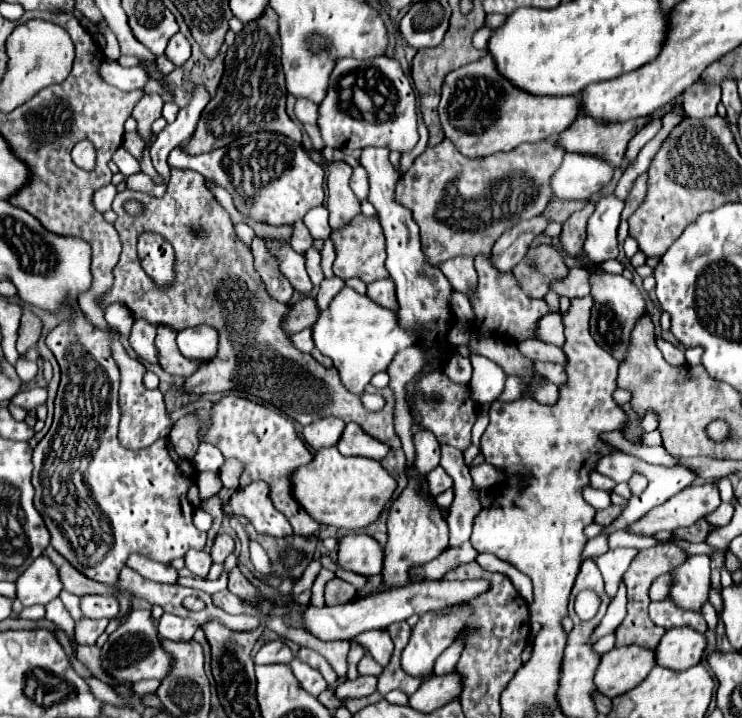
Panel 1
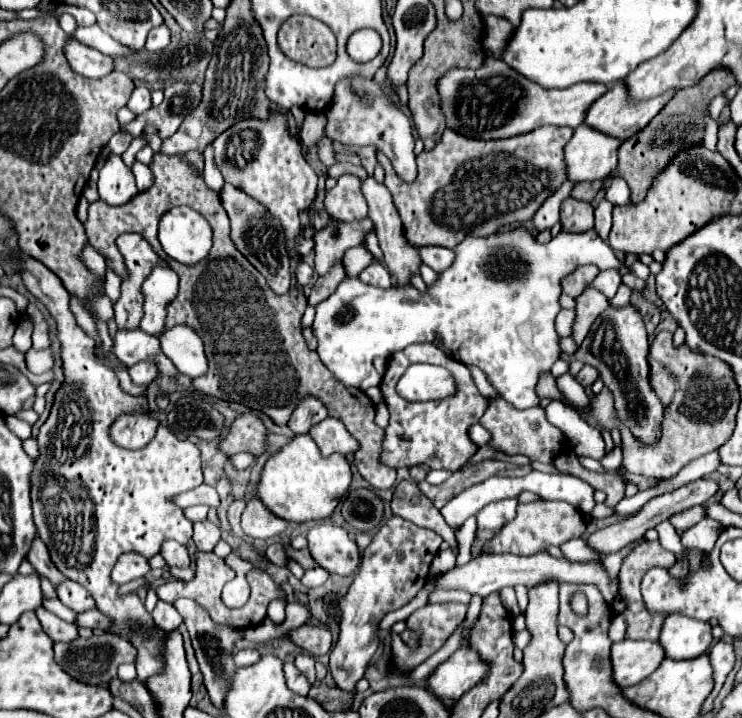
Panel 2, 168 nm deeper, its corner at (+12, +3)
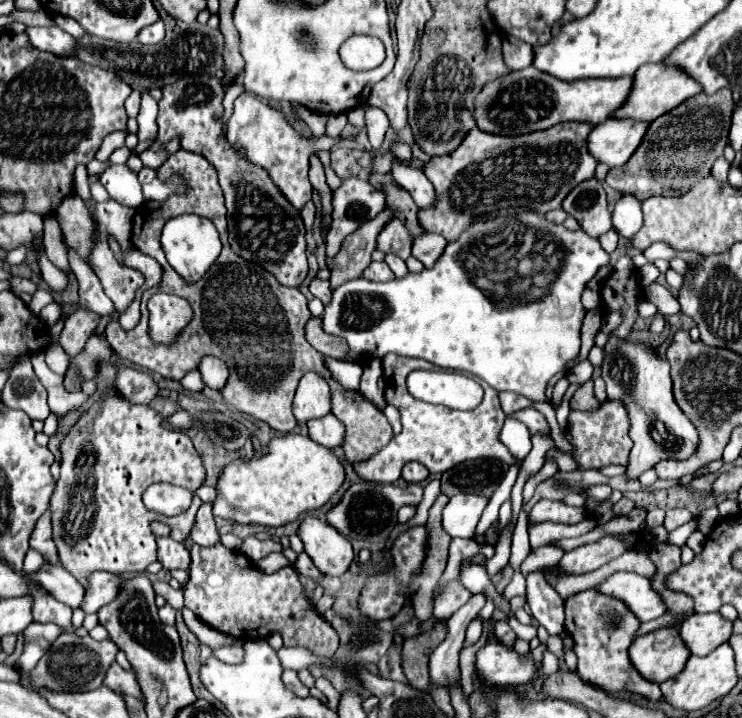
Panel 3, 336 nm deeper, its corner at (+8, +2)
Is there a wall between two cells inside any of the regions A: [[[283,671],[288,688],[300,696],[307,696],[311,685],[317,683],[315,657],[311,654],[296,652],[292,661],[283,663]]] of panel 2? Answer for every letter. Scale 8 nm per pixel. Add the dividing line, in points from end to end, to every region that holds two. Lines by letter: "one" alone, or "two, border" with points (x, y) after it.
A: two, border (292, 660), (292, 663), (310, 685)

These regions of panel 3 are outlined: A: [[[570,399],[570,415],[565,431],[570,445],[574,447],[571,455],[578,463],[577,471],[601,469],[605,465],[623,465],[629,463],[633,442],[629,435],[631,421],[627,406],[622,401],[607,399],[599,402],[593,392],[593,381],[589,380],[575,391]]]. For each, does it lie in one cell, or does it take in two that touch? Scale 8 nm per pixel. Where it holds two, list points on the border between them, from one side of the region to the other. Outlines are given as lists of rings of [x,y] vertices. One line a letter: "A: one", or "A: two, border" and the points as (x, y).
A: two, border (601, 403), (594, 409), (571, 410)

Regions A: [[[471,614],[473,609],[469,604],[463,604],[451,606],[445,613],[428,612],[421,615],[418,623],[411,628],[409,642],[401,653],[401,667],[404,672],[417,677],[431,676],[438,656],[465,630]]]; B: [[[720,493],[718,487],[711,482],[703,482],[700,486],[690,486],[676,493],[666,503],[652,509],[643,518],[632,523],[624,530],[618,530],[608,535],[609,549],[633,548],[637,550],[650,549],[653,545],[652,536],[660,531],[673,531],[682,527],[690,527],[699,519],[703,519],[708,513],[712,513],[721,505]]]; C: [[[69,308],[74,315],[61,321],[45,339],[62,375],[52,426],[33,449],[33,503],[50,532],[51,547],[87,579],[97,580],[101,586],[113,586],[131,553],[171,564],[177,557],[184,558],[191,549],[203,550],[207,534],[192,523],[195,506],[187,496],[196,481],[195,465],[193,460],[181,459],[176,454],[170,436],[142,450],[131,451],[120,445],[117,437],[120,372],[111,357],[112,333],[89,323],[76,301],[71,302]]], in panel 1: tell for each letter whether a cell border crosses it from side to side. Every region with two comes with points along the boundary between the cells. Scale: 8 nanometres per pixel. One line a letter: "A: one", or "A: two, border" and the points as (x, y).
A: one
B: two, border (625, 530), (632, 534), (651, 537)
C: one

